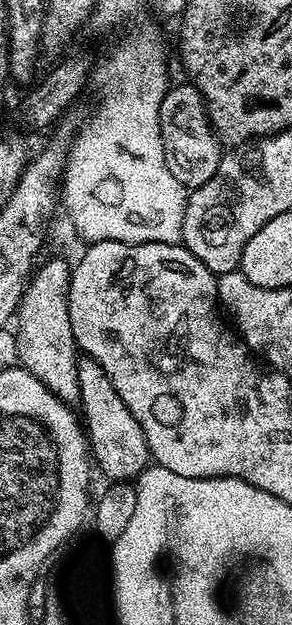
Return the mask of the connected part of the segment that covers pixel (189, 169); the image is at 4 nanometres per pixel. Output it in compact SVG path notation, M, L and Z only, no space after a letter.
M188 82L174 83L159 106L159 126L167 170L171 170L171 174L186 190L203 186L203 182L211 179L219 166L223 145L209 123L201 91Z

